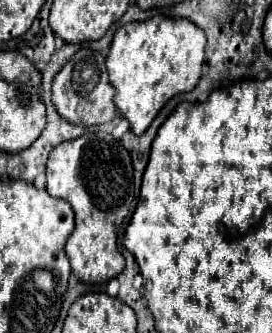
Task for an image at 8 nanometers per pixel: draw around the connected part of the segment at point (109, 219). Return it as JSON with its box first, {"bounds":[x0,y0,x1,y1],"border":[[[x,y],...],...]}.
{"bounds":[46,131,136,283],"border":[[[86,131],[86,135],[52,149],[46,165],[46,191],[66,199],[76,215],[76,229],[66,241],[66,255],[72,273],[84,283],[108,283],[124,271],[124,257],[118,251],[118,225],[130,213],[136,193],[132,161],[128,151],[112,135]]]}

